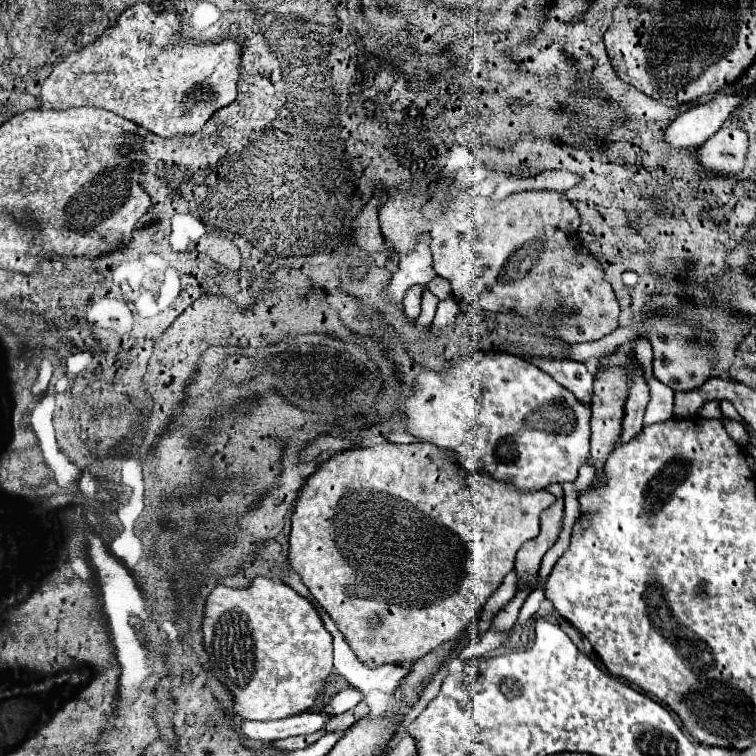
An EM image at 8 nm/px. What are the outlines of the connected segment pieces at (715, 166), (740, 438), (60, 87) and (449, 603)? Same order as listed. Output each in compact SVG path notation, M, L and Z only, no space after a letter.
M732 115L718 133L714 133L698 151L694 151L694 157L702 165L702 169L710 173L738 177L744 169L746 151L746 129L742 127L740 117Z
M726 418L725 429L731 438L741 446L747 446L749 435L744 426L735 419Z
M136 3L134 7L128 7L120 13L120 17L116 19L116 23L112 27L108 27L94 43L78 49L78 51L72 51L62 63L56 63L52 73L48 75L48 79L44 81L42 89L40 89L40 97L38 97L38 103L40 105L50 105L52 109L70 109L70 107L98 107L98 109L106 109L106 111L112 111L160 137L178 137L178 135L192 135L192 133L198 133L204 123L222 107L230 105L238 91L236 91L236 83L238 83L238 77L240 77L240 57L242 57L242 45L236 41L236 39L224 39L224 41L192 41L192 39L186 39L180 35L180 11L176 7L166 7L164 11L154 11L148 3Z
M430 443L360 445L346 451L336 451L328 459L318 461L316 471L304 481L298 499L294 501L288 565L302 577L314 599L328 611L340 633L346 637L346 643L364 665L380 667L386 663L416 661L434 651L440 643L454 639L476 617L480 617L488 597L500 587L504 575L514 569L516 551L522 547L522 543L534 539L540 533L540 513L554 501L556 497L548 491L530 491L528 495L520 495L512 485L500 483L490 475L468 475L466 471L460 471L456 463L452 463L446 451L436 451L436 447Z

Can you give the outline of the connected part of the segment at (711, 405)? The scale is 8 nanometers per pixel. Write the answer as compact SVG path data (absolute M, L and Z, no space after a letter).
M709 401L703 405L699 412L699 416L702 418L720 418L723 416L722 410L720 408L720 402L718 401Z

